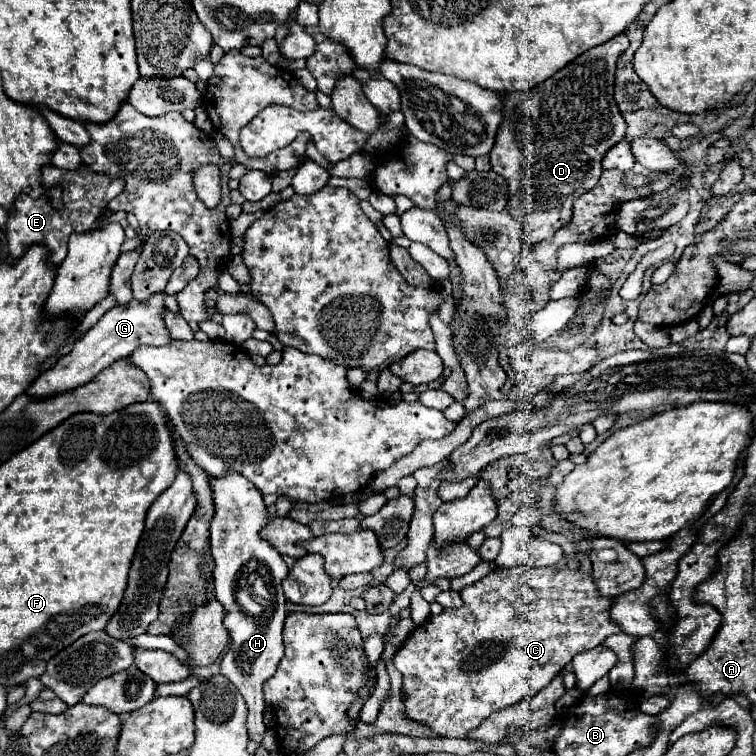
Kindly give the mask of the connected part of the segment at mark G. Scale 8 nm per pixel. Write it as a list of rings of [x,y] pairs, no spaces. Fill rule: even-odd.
[[[157,294],[151,298],[147,306],[139,306],[139,302],[129,302],[127,306],[115,306],[111,308],[71,350],[69,356],[63,356],[51,370],[39,374],[35,382],[27,388],[27,394],[33,398],[53,396],[57,392],[67,392],[69,388],[77,388],[83,382],[89,382],[93,374],[99,374],[107,364],[113,364],[117,358],[129,356],[137,346],[149,344],[149,346],[167,346],[173,342],[171,334],[163,326],[163,298],[165,294]]]

